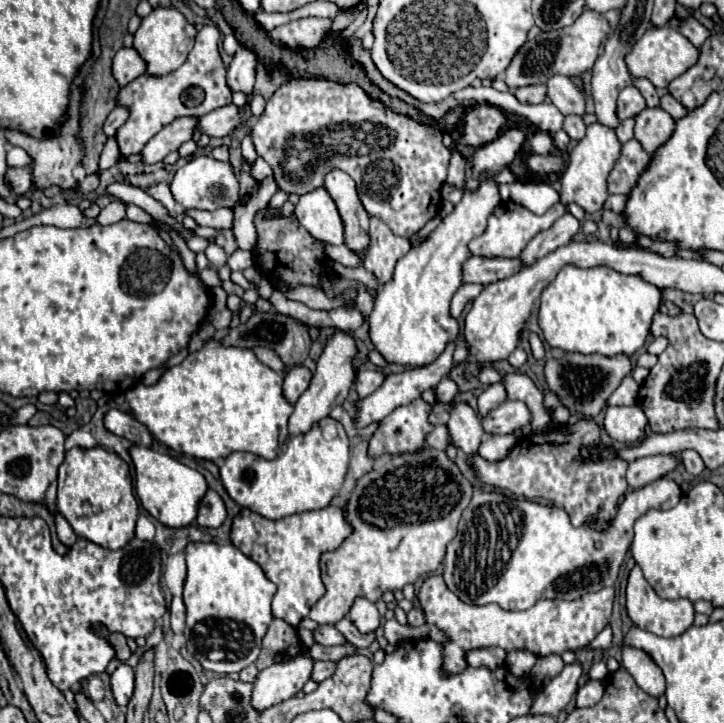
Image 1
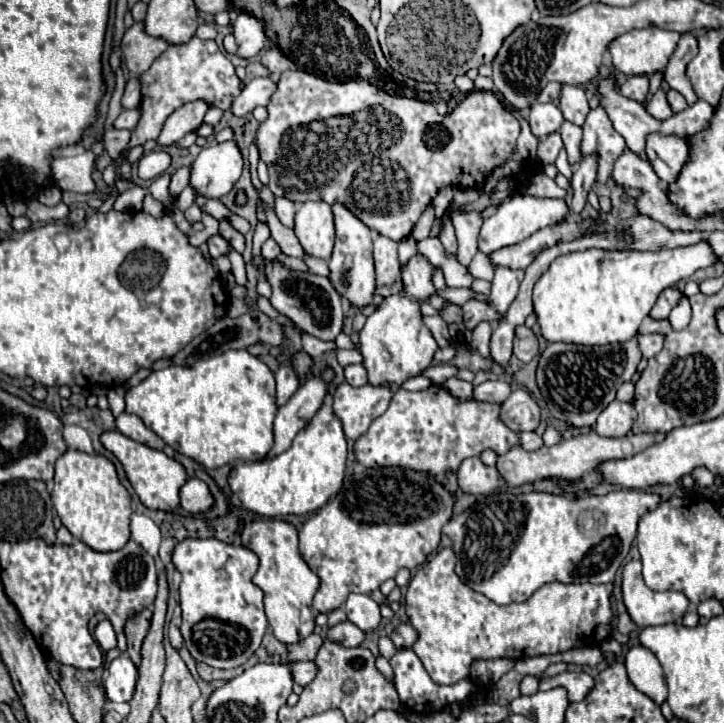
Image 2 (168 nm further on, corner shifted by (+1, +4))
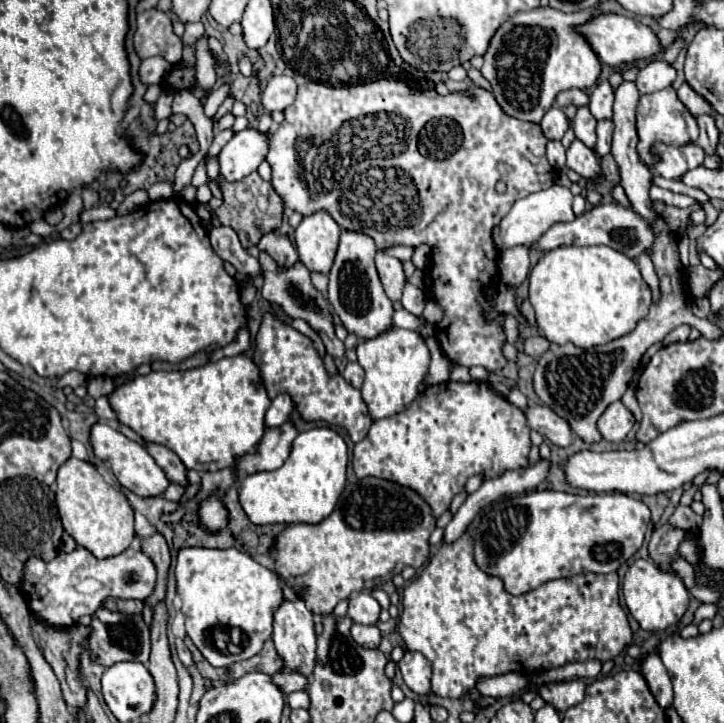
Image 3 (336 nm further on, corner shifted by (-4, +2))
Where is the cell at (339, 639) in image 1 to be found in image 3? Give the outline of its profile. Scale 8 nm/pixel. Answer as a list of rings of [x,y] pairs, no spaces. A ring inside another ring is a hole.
[[[352,624],[352,636],[364,648],[378,648],[382,640],[382,634],[376,626],[364,626],[364,624]]]

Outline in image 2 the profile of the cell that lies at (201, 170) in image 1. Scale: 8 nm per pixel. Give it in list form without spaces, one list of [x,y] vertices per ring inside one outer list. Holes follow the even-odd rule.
[[[223,142],[211,144],[199,152],[191,164],[189,186],[197,196],[223,198],[239,180],[243,170],[243,158],[237,144]]]

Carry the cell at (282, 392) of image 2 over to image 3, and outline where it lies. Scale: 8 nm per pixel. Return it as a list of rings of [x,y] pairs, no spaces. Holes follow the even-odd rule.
[[[278,394],[272,400],[272,404],[270,404],[268,412],[266,412],[266,418],[264,418],[266,428],[278,428],[278,426],[282,426],[290,418],[292,408],[294,406],[292,406],[292,400],[288,398],[288,394]]]

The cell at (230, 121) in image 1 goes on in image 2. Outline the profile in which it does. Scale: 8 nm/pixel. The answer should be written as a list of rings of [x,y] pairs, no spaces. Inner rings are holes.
[[[253,78],[243,86],[241,94],[231,102],[229,112],[233,116],[245,116],[255,106],[267,106],[271,94],[275,92],[275,82],[271,78]]]

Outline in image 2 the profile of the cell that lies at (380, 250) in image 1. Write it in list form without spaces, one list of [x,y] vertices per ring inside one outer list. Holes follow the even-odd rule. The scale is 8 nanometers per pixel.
[[[375,234],[373,240],[373,256],[375,256],[375,274],[379,286],[391,286],[399,278],[399,258],[397,258],[397,242]]]

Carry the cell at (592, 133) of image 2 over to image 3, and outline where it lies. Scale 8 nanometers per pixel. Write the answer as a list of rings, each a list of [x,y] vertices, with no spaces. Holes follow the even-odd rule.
[[[602,80],[594,86],[590,96],[590,112],[594,118],[612,118],[612,104],[614,104],[614,88],[608,80]]]

